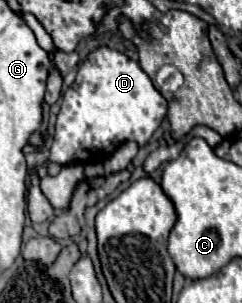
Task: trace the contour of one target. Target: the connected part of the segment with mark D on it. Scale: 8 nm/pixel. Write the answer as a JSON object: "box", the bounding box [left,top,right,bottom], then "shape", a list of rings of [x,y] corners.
{"box":[38,47,167,178],"shape":[[[99,47],[81,65],[75,85],[71,89],[67,89],[67,93],[63,97],[63,105],[61,105],[61,113],[57,117],[55,137],[53,137],[53,145],[51,145],[51,155],[49,155],[49,161],[46,161],[42,169],[38,171],[38,175],[40,178],[47,175],[47,171],[45,171],[47,162],[59,163],[59,165],[101,163],[125,141],[135,141],[137,145],[143,147],[143,145],[147,145],[147,141],[151,139],[155,129],[161,125],[165,115],[167,115],[167,101],[153,87],[151,79],[139,67],[139,63],[133,59],[127,59],[119,51],[113,51],[109,47]]]}

